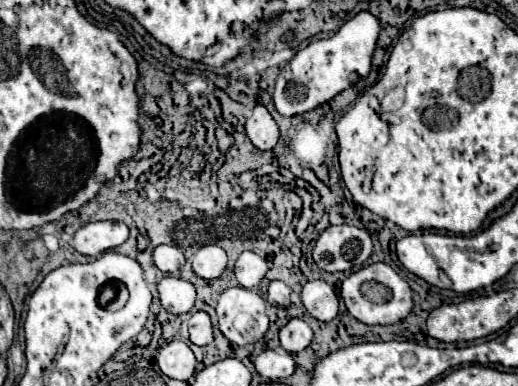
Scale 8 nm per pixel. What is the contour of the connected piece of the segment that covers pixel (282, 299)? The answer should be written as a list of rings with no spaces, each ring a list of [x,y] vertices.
[[[272,280],[268,286],[268,302],[272,306],[280,306],[280,308],[288,308],[290,306],[290,286],[286,286],[280,280]]]

